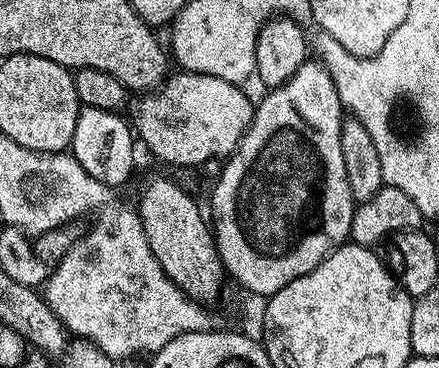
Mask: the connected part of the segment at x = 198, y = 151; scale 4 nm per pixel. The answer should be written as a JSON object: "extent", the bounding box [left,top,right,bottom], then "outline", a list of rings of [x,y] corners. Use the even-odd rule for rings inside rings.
{"extent":[134,69,254,167],"outline":[[[183,69],[169,74],[159,87],[141,94],[140,104],[136,107],[134,131],[139,142],[148,146],[152,155],[157,155],[164,163],[173,163],[176,167],[194,167],[198,163],[208,163],[211,159],[223,160],[242,141],[246,129],[254,118],[253,100],[248,100],[243,86],[222,81],[222,77],[210,77]]]}

